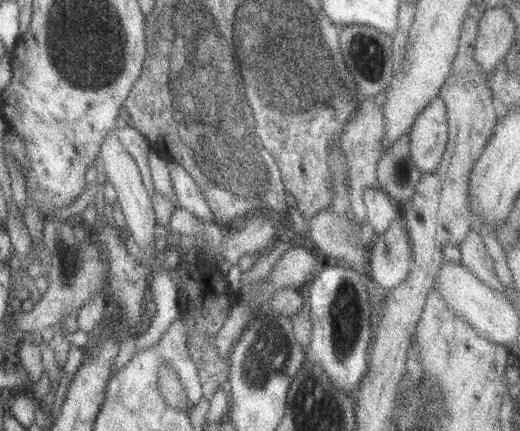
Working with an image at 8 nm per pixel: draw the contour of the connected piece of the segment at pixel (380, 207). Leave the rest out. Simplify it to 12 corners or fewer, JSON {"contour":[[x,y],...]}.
{"contour":[[364,189],[362,220],[384,233],[401,207],[380,189]]}

